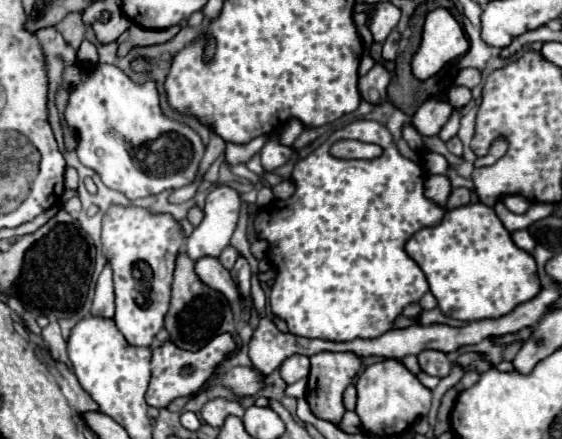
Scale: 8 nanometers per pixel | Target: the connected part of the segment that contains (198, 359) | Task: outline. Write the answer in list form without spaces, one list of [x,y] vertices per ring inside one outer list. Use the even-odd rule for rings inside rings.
[[[223,332],[221,336],[215,336],[213,340],[209,340],[209,344],[205,344],[205,348],[199,348],[197,352],[177,348],[177,344],[173,344],[171,340],[165,340],[161,346],[151,350],[153,352],[151,380],[149,380],[149,388],[145,394],[147,404],[161,410],[161,408],[167,408],[169,402],[179,396],[197,394],[207,384],[207,380],[213,376],[213,372],[223,362],[223,358],[229,356],[231,352],[235,352],[235,348],[237,348],[237,344],[235,344],[233,336],[227,332]]]

